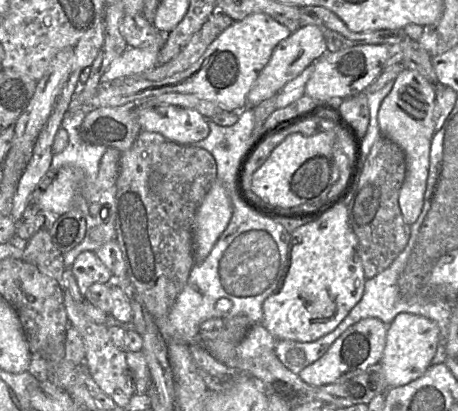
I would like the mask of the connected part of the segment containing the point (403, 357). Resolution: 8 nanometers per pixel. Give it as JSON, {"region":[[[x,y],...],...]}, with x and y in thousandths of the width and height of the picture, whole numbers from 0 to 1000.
{"region":[[[873,762],[845,791],[843,837],[830,878],[849,944],[873,942],[917,920],[941,888],[959,835],[959,798],[937,774]]]}

